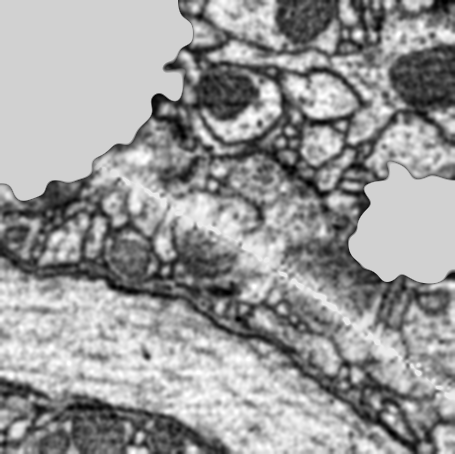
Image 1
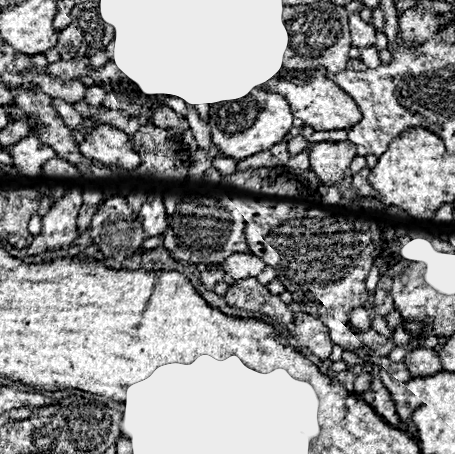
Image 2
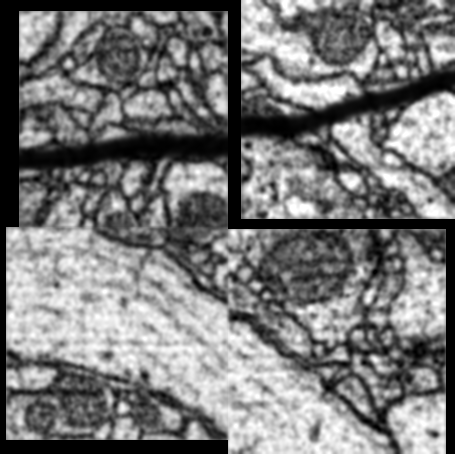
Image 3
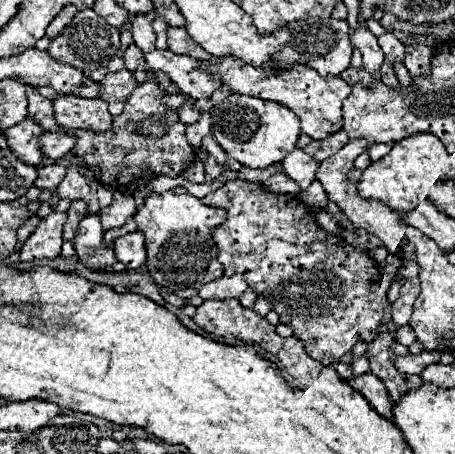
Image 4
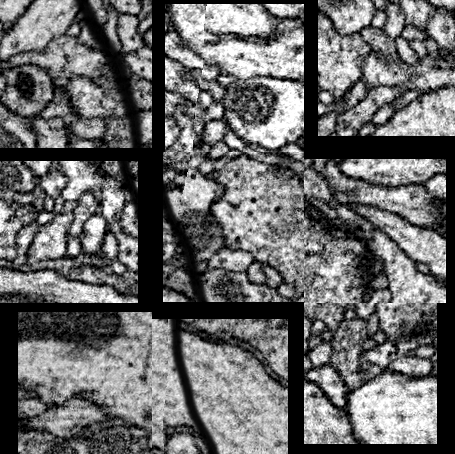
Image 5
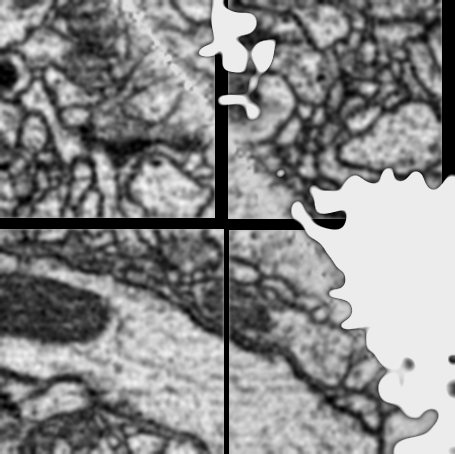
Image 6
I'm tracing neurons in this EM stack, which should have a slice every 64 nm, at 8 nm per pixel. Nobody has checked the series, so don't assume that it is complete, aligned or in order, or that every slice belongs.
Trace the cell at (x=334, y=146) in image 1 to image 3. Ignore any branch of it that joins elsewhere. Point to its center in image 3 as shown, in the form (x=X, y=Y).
(x=352, y=130)

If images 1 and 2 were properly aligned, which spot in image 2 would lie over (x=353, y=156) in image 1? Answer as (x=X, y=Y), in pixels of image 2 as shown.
(x=362, y=168)

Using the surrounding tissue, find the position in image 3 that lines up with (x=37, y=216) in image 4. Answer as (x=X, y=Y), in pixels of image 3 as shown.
(x=60, y=186)

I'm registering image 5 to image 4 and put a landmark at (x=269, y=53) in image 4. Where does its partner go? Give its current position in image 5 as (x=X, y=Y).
(x=284, y=31)

